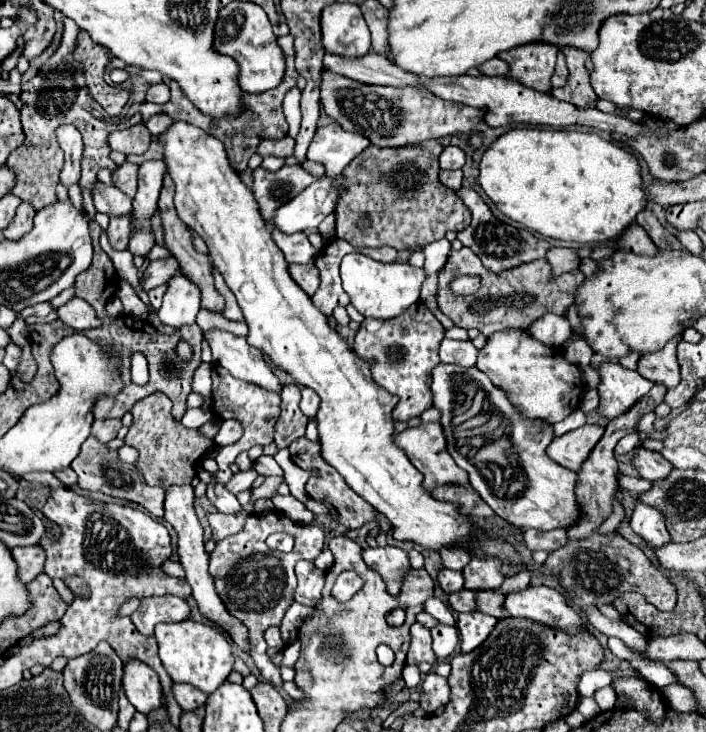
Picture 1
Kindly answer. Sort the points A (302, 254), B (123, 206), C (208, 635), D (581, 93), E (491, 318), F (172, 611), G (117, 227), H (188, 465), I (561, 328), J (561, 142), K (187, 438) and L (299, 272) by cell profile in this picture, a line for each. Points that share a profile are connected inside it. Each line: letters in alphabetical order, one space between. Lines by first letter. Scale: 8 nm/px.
A
B
C
D
E
F
G
H K
I
J
L

